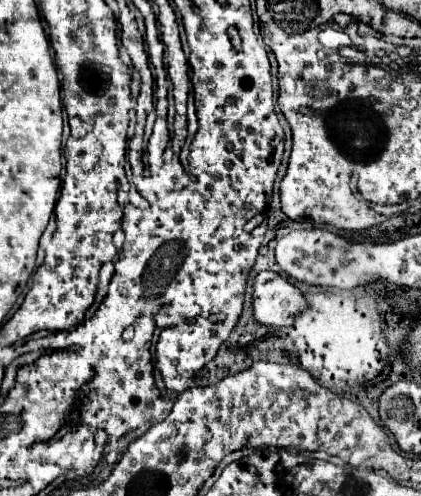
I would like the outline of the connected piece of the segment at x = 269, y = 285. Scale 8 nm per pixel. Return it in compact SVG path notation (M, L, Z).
M260 272L252 292L254 320L262 326L290 326L294 316L306 308L298 288L276 272Z

